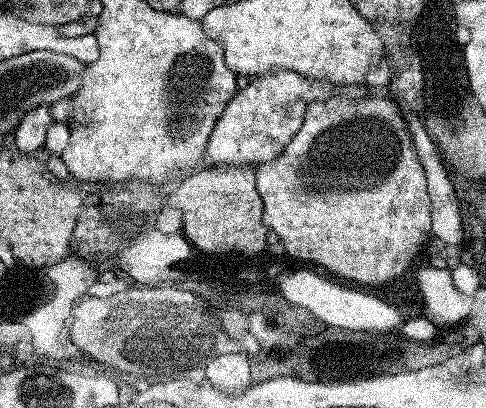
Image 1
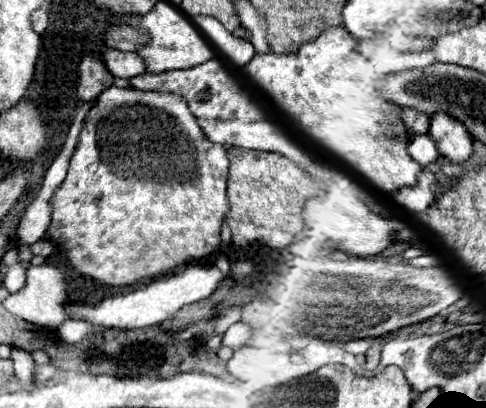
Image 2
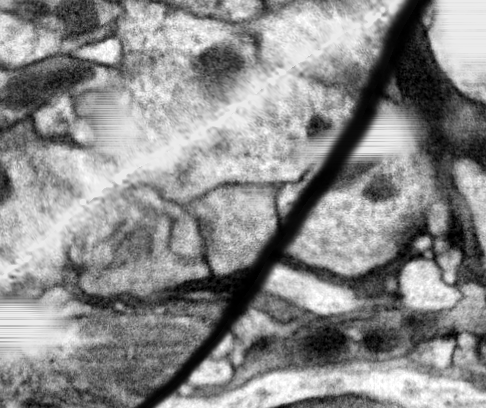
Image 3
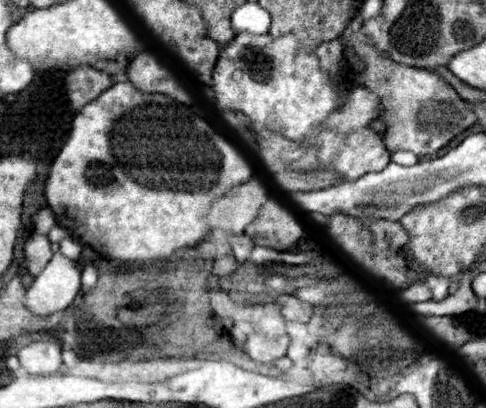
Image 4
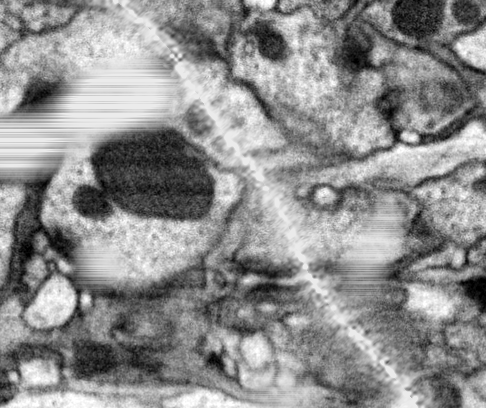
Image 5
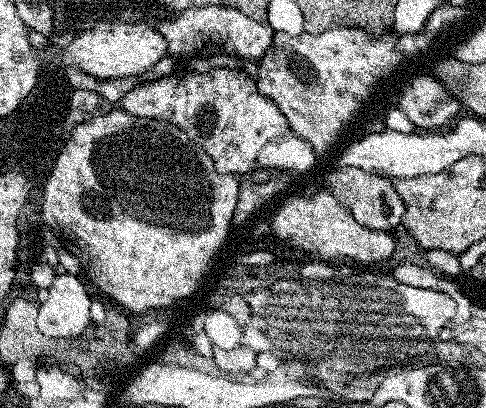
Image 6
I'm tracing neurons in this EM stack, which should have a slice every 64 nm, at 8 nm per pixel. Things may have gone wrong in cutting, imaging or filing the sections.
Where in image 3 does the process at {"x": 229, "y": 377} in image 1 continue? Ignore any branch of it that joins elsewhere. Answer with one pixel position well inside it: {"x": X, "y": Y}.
{"x": 210, "y": 373}

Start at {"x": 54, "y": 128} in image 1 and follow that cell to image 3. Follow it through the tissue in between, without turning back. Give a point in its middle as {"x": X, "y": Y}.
{"x": 82, "y": 132}

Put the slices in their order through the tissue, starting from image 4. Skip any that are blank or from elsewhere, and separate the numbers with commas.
4, 5, 6, 3, 2, 1

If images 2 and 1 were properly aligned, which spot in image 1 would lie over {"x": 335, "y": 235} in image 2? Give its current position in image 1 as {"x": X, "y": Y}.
{"x": 160, "y": 262}

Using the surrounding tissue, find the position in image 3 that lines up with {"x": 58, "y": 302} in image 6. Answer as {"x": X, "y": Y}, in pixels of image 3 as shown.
{"x": 433, "y": 281}

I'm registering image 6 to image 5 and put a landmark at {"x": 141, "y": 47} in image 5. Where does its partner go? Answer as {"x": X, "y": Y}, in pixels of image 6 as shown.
{"x": 151, "y": 47}

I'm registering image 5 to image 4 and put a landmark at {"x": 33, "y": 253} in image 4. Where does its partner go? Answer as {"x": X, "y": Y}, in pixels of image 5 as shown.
{"x": 31, "y": 270}

